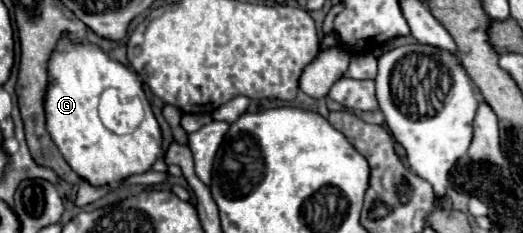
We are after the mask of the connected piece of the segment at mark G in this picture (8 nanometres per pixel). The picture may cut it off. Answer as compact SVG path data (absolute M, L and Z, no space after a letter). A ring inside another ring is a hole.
M62 37L48 61L48 77L50 85L44 99L46 127L66 163L80 179L92 187L122 183L130 175L150 171L156 159L164 155L160 125L152 115L138 75L122 63L112 61L100 47L92 43L72 43L68 37ZM108 87L118 89L120 97L138 97L144 103L146 117L130 135L114 135L98 117L98 99Z

